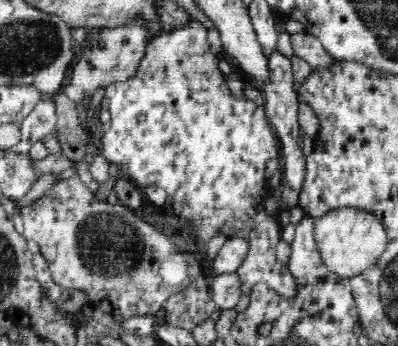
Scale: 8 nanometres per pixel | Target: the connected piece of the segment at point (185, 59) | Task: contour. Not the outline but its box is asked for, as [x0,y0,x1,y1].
[102,20,298,297]

